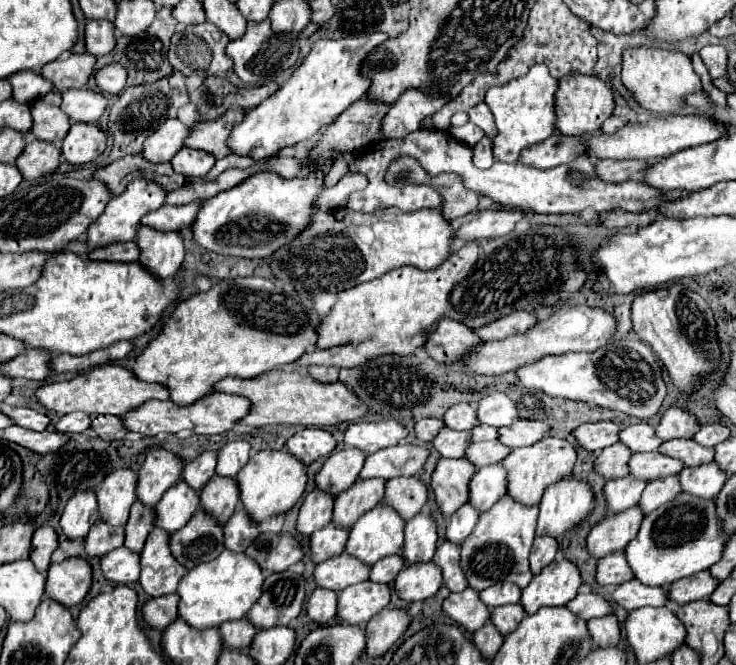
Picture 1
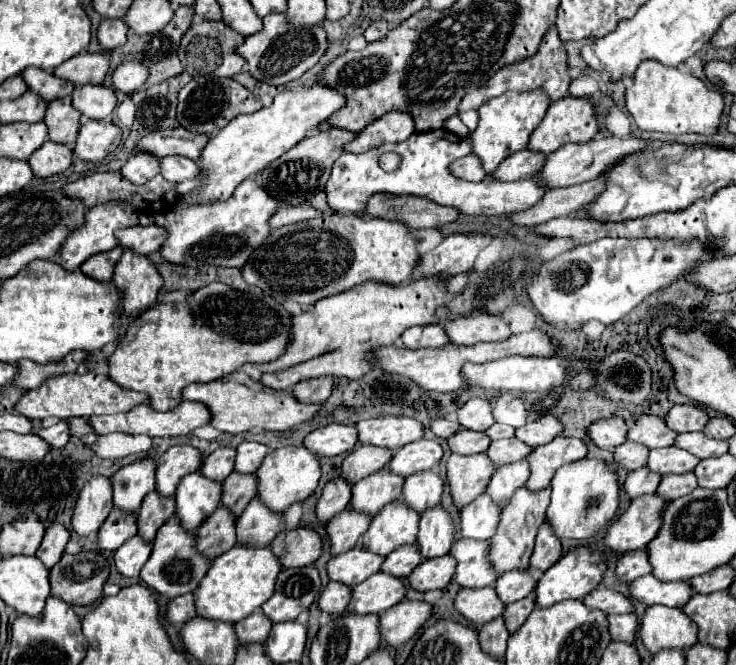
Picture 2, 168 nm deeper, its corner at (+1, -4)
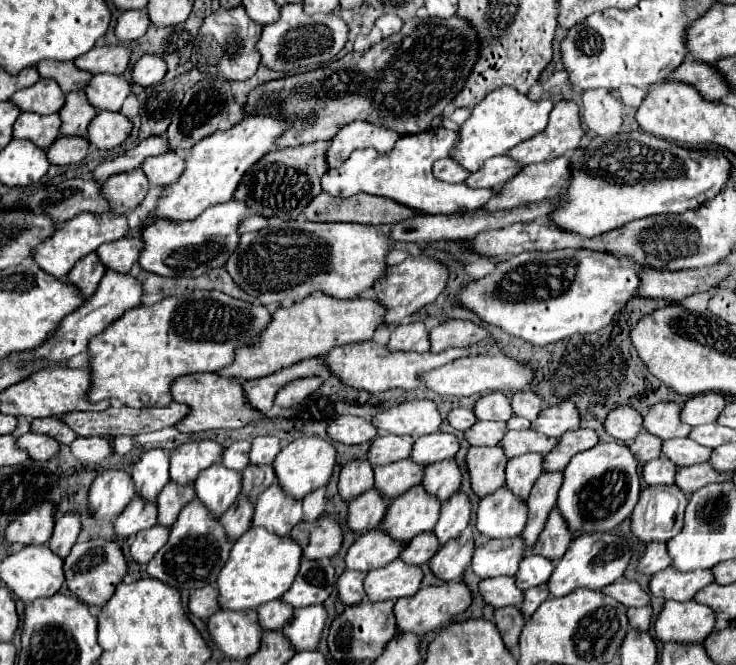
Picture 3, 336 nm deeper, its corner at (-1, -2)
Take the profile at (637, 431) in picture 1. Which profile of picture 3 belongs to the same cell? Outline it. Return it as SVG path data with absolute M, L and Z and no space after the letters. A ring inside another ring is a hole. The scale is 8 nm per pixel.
M659 402L651 406L643 418L645 430L659 436L661 440L689 436L691 426L681 422L679 412L681 412L681 406L677 402Z

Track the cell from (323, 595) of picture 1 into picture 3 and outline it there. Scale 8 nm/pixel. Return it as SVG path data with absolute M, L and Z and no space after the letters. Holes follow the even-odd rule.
M345 570L339 576L337 588L339 588L339 598L343 604L351 606L351 604L359 604L367 600L363 580L365 580L365 572L357 572L357 570Z

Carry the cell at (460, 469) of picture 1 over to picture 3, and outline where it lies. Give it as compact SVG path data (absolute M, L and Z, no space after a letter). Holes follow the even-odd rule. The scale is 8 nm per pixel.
M475 446L467 454L471 486L477 496L487 496L505 484L505 466L509 458L501 446Z

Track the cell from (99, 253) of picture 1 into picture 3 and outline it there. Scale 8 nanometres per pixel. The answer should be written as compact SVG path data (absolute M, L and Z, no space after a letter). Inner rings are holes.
M87 254L73 266L71 274L67 274L67 284L73 284L83 298L89 298L97 290L97 284L101 282L103 274L105 268L99 262L97 254Z

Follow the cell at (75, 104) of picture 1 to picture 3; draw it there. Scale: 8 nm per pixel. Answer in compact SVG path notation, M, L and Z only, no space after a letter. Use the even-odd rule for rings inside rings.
M95 74L85 88L87 98L97 110L121 110L127 96L131 96L131 82L115 74Z

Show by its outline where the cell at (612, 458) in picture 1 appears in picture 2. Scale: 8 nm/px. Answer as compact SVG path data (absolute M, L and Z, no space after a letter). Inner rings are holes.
M623 442L621 446L615 448L615 452L613 452L613 462L619 464L621 468L633 472L633 470L645 466L647 454L649 454L649 450L647 450L645 446L641 446L641 444Z

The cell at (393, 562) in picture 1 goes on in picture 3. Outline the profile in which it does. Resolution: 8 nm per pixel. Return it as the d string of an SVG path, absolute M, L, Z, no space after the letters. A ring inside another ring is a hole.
M423 532L407 542L407 548L401 552L405 562L413 562L413 566L421 566L433 558L433 554L441 548L437 536L433 532Z

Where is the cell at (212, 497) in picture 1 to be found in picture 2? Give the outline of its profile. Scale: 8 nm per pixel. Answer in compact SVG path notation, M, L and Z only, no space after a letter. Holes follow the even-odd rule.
M231 472L225 480L223 480L223 496L221 502L223 506L227 506L235 516L239 516L247 502L257 494L257 486L253 480L253 474L239 474L239 472Z

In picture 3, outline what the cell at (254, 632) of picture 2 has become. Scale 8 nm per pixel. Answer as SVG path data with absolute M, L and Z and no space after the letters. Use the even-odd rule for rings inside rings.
M281 598L275 602L267 602L267 606L259 606L257 610L259 624L263 630L281 630L291 620L293 610L295 608Z

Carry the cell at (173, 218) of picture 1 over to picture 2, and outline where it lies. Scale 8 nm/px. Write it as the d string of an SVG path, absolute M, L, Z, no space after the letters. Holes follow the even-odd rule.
M157 224L133 226L117 232L123 248L133 248L137 254L151 254L163 246L167 240L167 230Z

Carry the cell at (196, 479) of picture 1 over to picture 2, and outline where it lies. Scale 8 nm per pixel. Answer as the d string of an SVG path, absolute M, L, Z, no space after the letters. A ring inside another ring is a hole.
M217 448L215 452L203 458L199 472L213 482L223 482L233 472L233 460L235 448Z

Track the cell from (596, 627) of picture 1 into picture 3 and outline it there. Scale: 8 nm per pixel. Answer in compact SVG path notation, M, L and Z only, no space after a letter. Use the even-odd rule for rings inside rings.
M653 606L629 608L629 626L637 630L649 630L651 616L653 616Z

